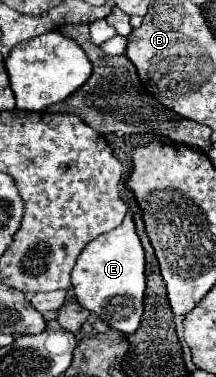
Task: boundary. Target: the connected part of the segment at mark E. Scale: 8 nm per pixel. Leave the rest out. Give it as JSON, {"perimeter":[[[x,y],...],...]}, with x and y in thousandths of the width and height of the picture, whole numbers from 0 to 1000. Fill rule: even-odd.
{"perimeter":[[[606,562],[532,610],[468,621],[384,658],[329,721],[329,743],[366,806],[412,828],[458,833],[458,844],[514,870],[569,886],[616,886],[644,870],[671,775],[671,668],[644,626],[625,621]]]}

